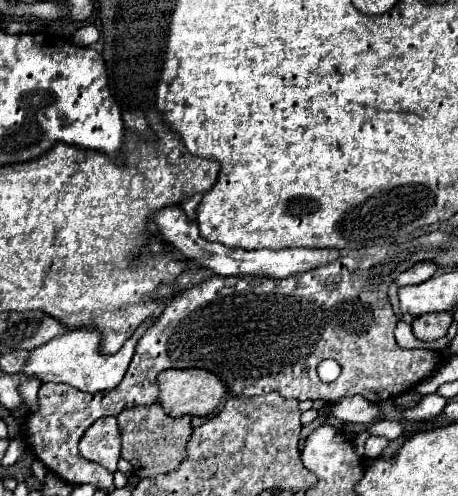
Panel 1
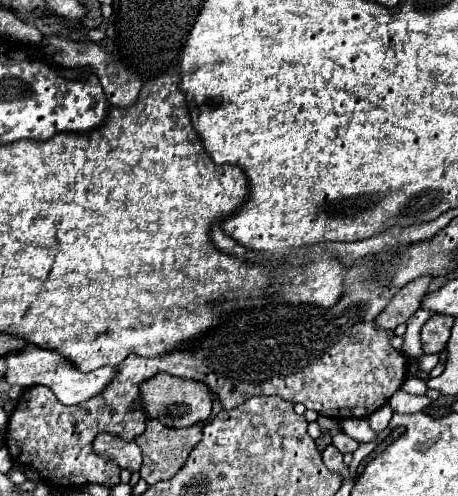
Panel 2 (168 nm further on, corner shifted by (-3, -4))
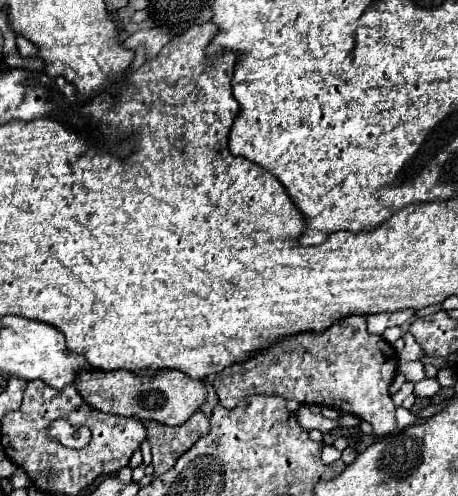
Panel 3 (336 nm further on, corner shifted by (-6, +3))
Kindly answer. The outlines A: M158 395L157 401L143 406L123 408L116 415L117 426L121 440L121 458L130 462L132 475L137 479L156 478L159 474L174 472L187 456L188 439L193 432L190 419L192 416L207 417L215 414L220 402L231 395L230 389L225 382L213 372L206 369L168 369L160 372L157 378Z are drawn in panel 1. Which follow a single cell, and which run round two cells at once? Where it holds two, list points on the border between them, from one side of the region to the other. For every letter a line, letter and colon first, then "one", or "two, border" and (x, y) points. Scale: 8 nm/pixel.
A: two, border (157, 400), (169, 415), (179, 416), (187, 414), (190, 417)

